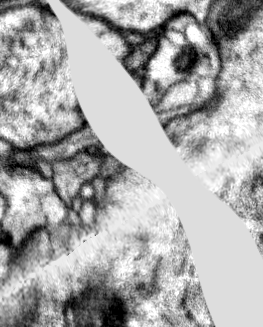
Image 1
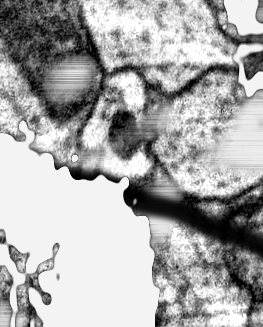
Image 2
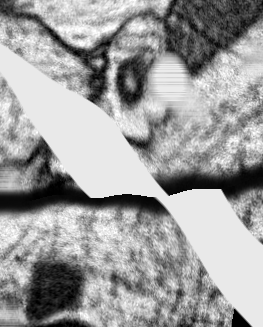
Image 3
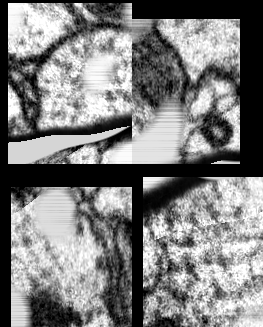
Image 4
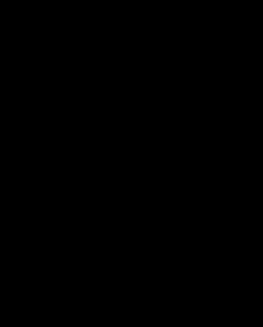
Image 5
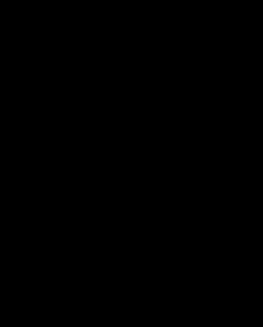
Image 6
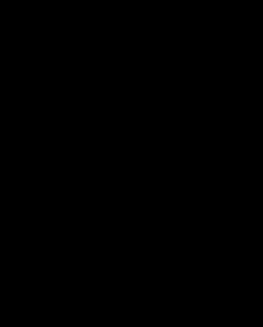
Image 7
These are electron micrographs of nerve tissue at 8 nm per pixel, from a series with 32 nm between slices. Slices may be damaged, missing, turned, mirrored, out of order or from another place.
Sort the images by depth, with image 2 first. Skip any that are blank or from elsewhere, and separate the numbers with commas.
2, 3, 4, 1

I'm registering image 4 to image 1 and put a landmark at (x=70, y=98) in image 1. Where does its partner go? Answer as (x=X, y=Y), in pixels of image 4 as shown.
(x=51, y=103)

